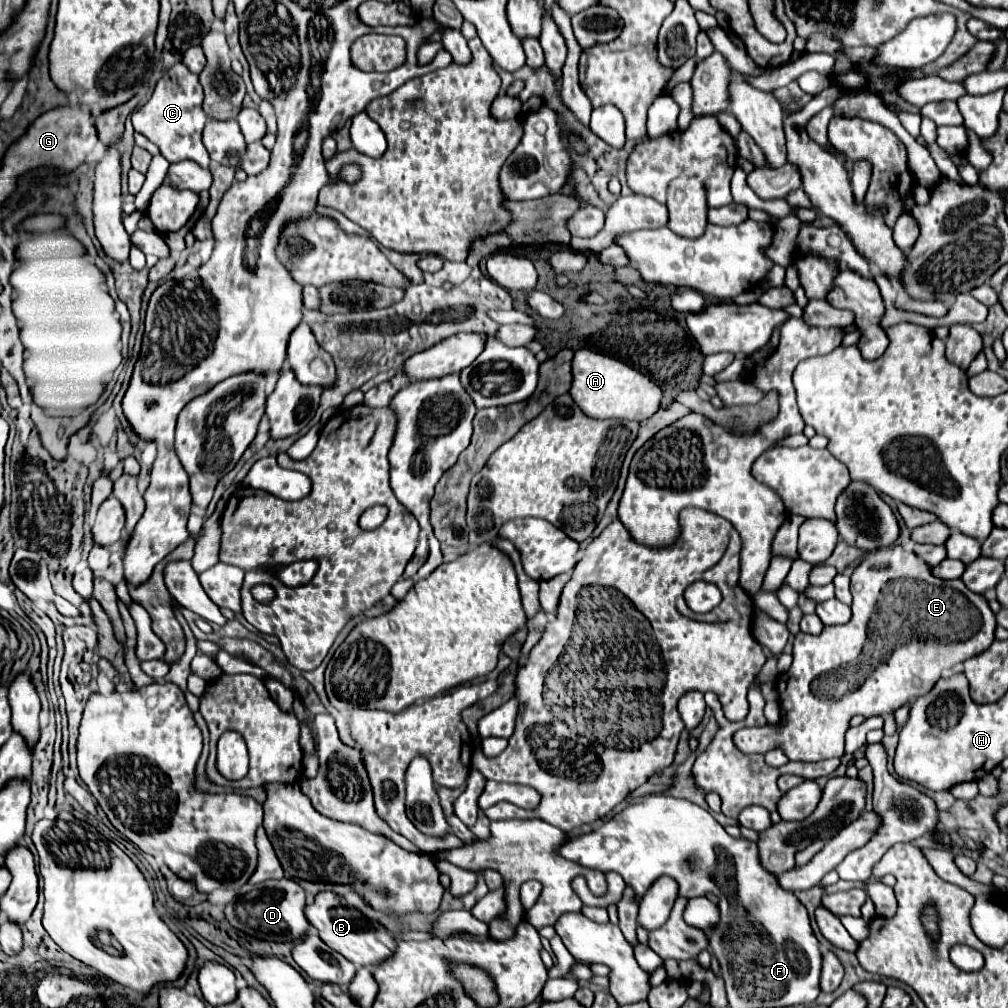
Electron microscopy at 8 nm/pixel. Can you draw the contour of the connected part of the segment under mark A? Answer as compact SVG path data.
M579 349L573 357L573 385L571 397L581 407L585 415L595 419L631 419L643 421L657 413L661 407L663 391L657 383L631 369L629 365L607 357L603 353L595 353L591 349Z

